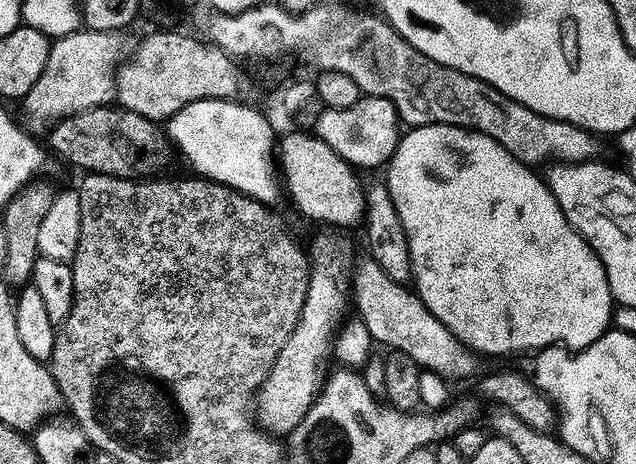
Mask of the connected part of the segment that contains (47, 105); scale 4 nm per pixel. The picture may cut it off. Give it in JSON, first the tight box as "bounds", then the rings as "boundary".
{"bounds":[22,28,126,124],"boundary":[[[80,28],[62,39],[53,39],[43,73],[22,99],[25,114],[38,124],[46,120],[54,124],[65,116],[109,105],[117,95],[117,70],[126,48],[125,36],[122,32]]]}

